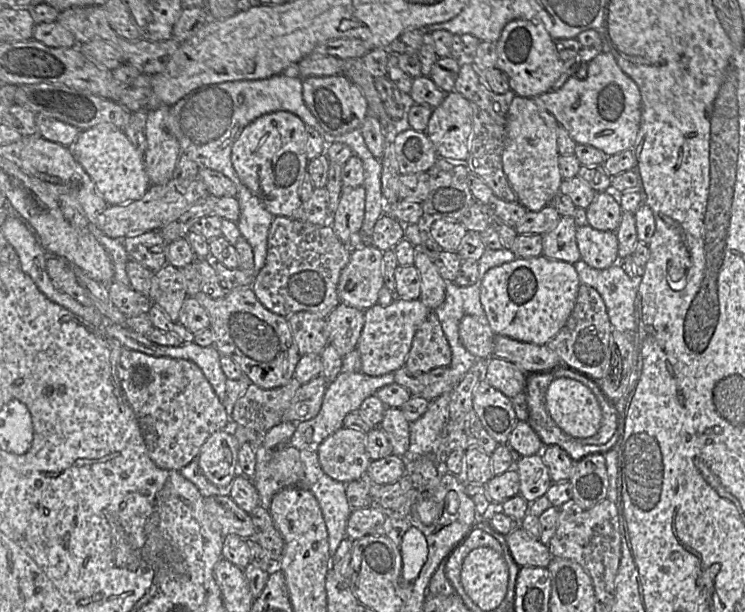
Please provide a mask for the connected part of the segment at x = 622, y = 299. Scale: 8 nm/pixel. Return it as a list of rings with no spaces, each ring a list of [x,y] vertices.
[[[580,259],[573,265],[580,283],[593,287],[601,295],[614,329],[631,336],[635,344],[639,279],[631,278],[619,264],[596,269]]]

